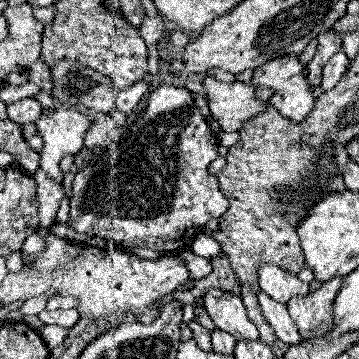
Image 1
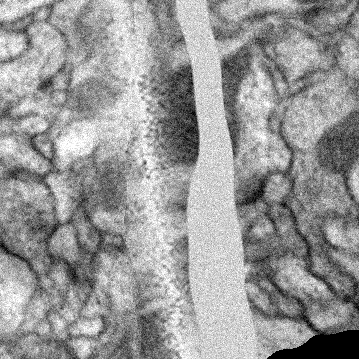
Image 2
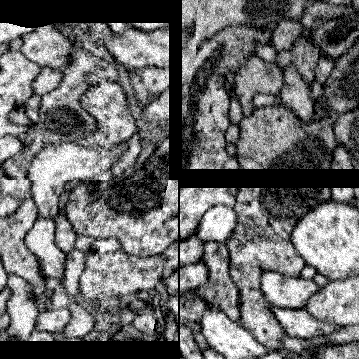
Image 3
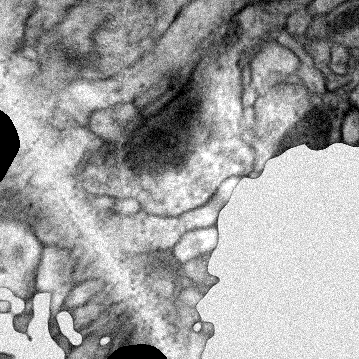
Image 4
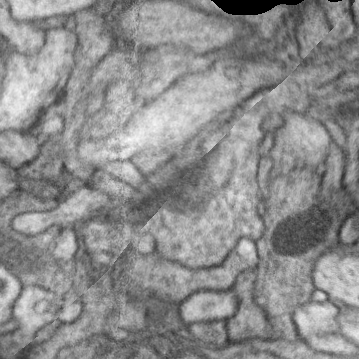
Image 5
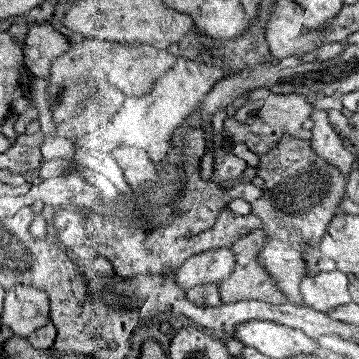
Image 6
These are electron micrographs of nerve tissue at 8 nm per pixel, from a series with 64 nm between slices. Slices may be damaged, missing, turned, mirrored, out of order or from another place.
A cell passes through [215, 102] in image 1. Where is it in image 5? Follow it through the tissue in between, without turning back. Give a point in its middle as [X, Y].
[301, 142]

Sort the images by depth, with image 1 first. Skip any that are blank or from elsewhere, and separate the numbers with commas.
1, 2, 3, 4, 5, 6

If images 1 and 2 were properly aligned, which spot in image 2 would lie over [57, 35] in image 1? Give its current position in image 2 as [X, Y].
[80, 47]

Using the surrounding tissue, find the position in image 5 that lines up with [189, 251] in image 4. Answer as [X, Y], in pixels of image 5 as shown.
[196, 313]

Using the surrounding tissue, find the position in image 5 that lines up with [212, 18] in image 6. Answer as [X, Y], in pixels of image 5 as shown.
[256, 27]

